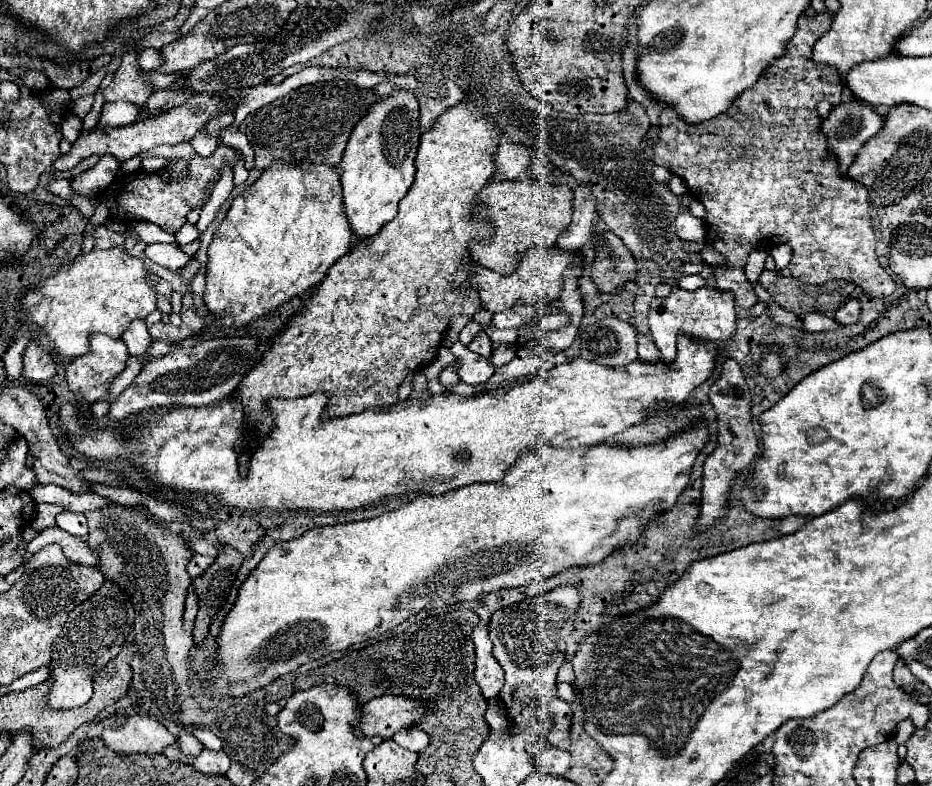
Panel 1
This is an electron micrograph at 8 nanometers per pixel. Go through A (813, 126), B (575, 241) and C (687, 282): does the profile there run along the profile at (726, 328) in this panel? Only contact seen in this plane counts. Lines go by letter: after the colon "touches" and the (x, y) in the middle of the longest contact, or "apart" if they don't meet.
A: touches (726, 290)
B: apart
C: touches (690, 289)

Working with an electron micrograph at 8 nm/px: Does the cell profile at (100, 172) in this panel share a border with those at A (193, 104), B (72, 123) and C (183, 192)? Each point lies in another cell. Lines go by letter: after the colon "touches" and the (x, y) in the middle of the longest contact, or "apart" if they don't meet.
A: touches (112, 156)
B: apart
C: touches (108, 185)

